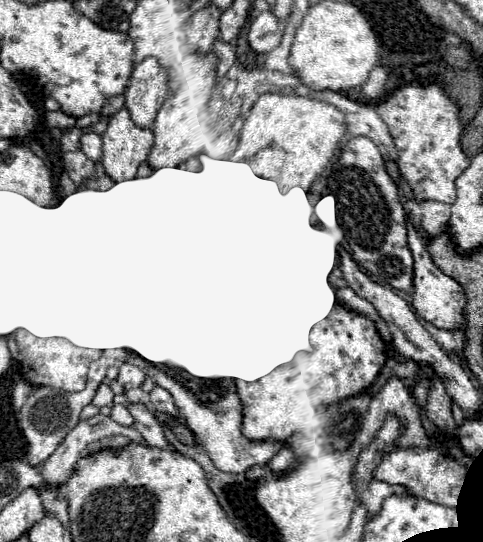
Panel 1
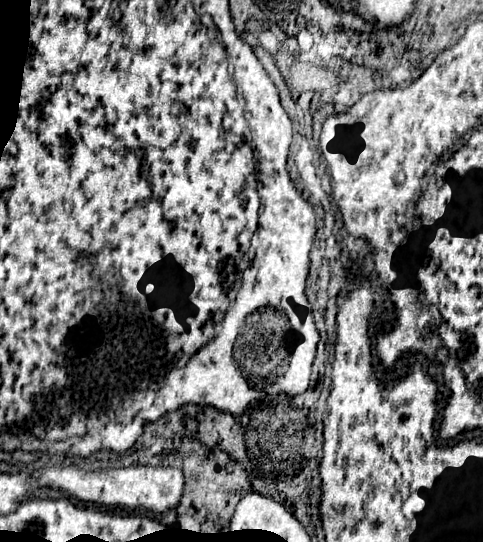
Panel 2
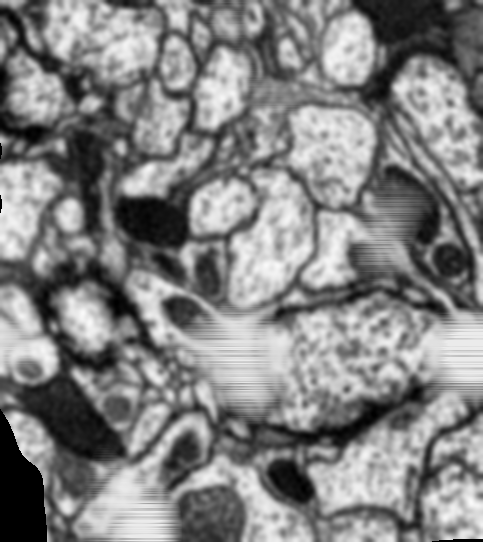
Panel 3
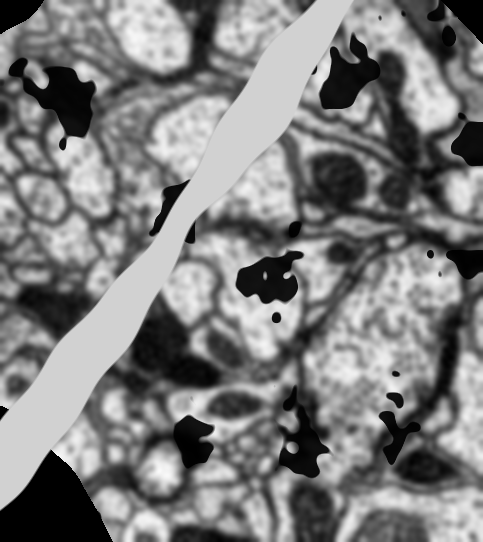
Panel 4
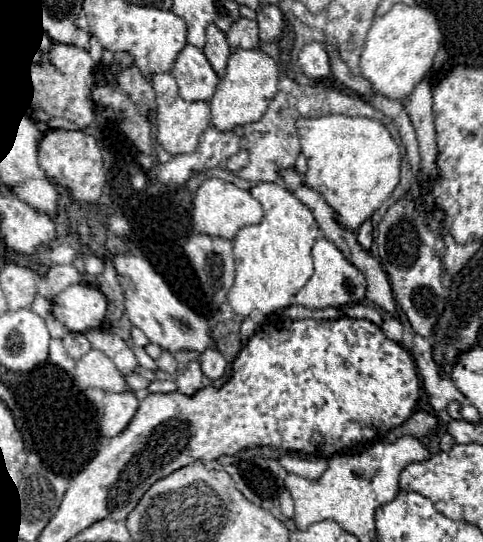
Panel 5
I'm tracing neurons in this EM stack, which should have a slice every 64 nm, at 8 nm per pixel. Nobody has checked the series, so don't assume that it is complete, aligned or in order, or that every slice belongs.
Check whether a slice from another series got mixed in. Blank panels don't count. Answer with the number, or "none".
2

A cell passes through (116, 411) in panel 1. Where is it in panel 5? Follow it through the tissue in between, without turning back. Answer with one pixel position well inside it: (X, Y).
(161, 387)

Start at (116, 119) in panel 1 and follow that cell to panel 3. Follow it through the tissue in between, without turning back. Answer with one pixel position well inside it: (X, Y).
(160, 120)

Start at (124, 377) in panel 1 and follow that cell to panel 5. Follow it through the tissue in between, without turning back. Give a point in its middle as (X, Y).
(168, 364)

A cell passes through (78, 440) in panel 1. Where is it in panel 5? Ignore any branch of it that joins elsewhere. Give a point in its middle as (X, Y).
(121, 408)

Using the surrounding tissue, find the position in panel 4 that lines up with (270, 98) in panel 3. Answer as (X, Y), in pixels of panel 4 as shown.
(125, 147)

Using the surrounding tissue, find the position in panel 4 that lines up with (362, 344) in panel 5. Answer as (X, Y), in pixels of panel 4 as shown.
(385, 273)

